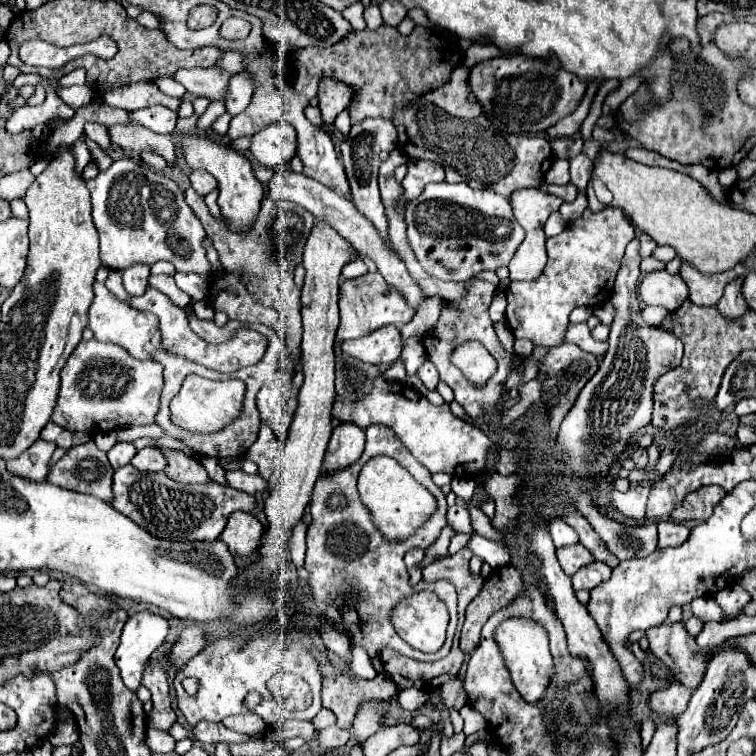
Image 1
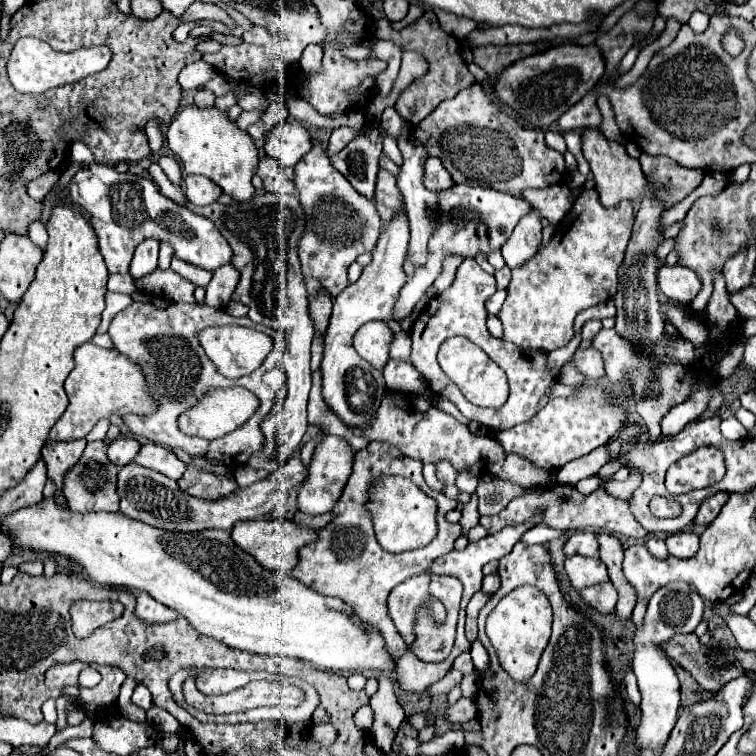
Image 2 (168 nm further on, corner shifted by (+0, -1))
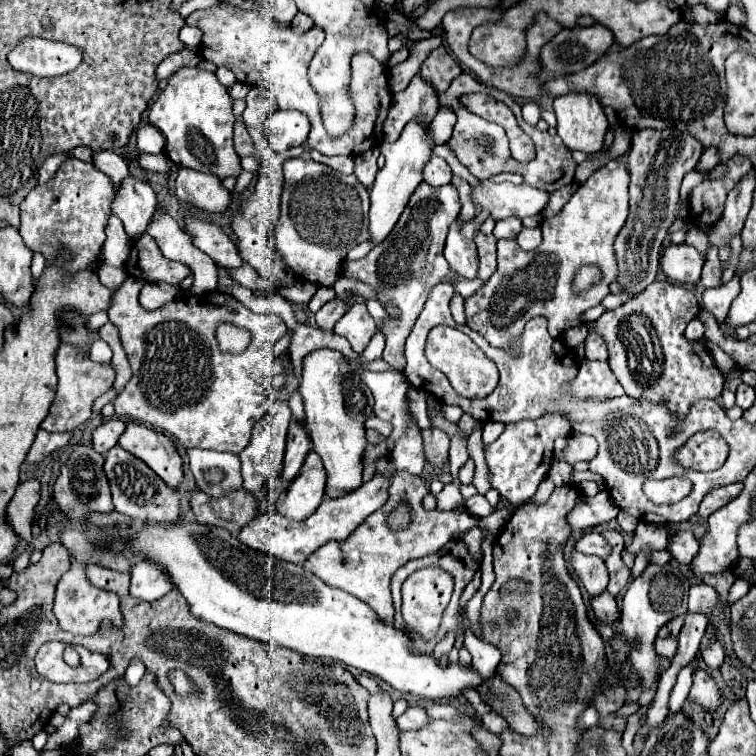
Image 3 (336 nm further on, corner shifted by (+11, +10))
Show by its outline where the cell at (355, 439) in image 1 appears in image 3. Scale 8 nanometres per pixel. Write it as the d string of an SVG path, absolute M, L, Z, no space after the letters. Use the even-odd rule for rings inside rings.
M312 453L306 457L292 485L278 497L276 511L290 521L304 521L320 507L324 497L324 485L324 465L320 465L320 457Z

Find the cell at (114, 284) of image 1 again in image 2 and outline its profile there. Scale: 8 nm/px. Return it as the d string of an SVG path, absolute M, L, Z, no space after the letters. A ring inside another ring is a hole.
M107 292L105 294L105 310L103 310L103 320L97 332L107 332L107 324L111 322L111 316L115 316L119 310L127 308L131 304L131 296L127 294L117 294L117 292Z

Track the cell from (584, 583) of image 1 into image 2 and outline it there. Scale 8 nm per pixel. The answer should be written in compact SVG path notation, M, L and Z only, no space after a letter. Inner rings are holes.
M607 580L607 582L587 586L587 588L579 590L579 594L587 604L591 604L601 614L613 614L615 604L617 604L617 590L615 590L613 582Z

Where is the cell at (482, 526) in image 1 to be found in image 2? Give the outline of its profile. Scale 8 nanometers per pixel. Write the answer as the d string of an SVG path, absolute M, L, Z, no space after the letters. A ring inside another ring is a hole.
M475 494L471 496L471 502L467 502L465 506L463 506L463 510L461 510L461 520L459 520L459 524L461 524L461 528L463 528L463 536L471 530L471 524L477 524L479 522L479 512L477 512L477 498L475 498Z

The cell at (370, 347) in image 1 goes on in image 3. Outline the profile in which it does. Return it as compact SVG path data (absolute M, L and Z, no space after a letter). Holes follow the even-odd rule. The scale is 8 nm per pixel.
M354 303L352 309L336 323L334 333L346 337L352 351L362 353L370 339L376 335L376 321L372 319L364 303Z

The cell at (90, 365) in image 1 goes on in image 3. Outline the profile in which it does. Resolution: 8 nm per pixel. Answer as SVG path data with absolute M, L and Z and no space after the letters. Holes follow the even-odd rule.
M60 345L56 351L56 375L58 375L58 389L56 397L52 401L48 417L40 423L40 429L44 431L66 431L76 429L86 419L90 419L94 401L106 393L114 383L114 369L112 365L96 365L90 357L80 357L72 345Z

